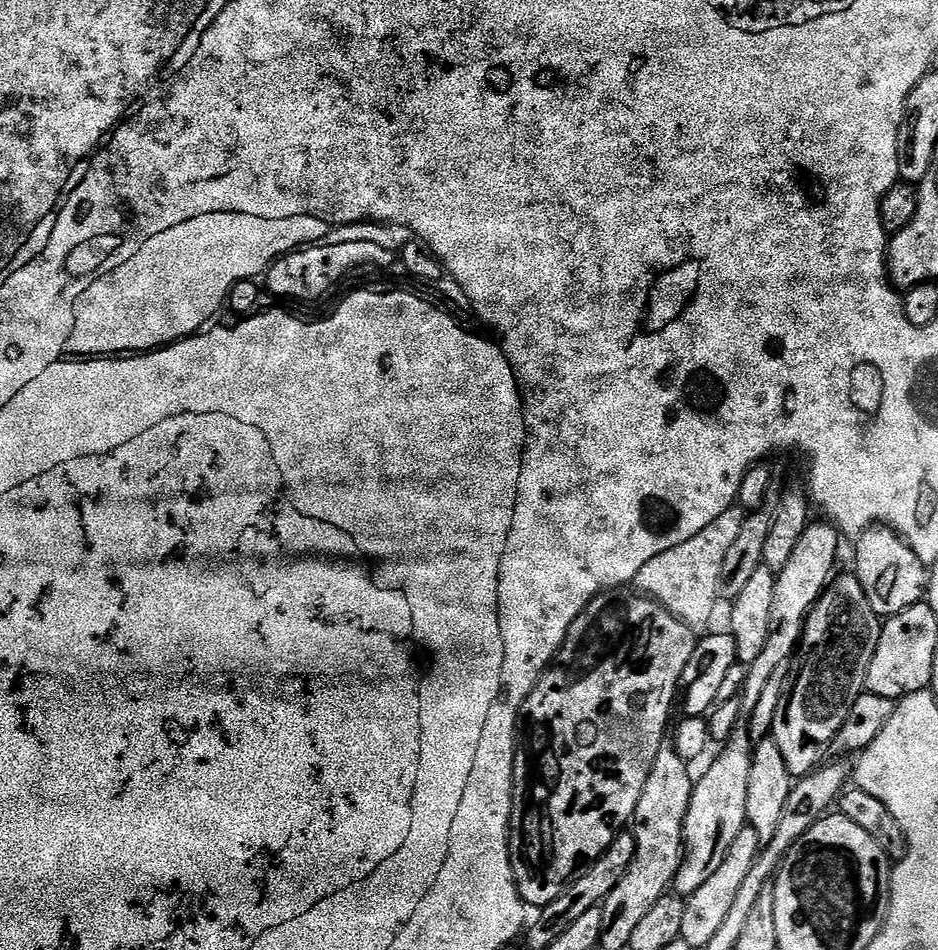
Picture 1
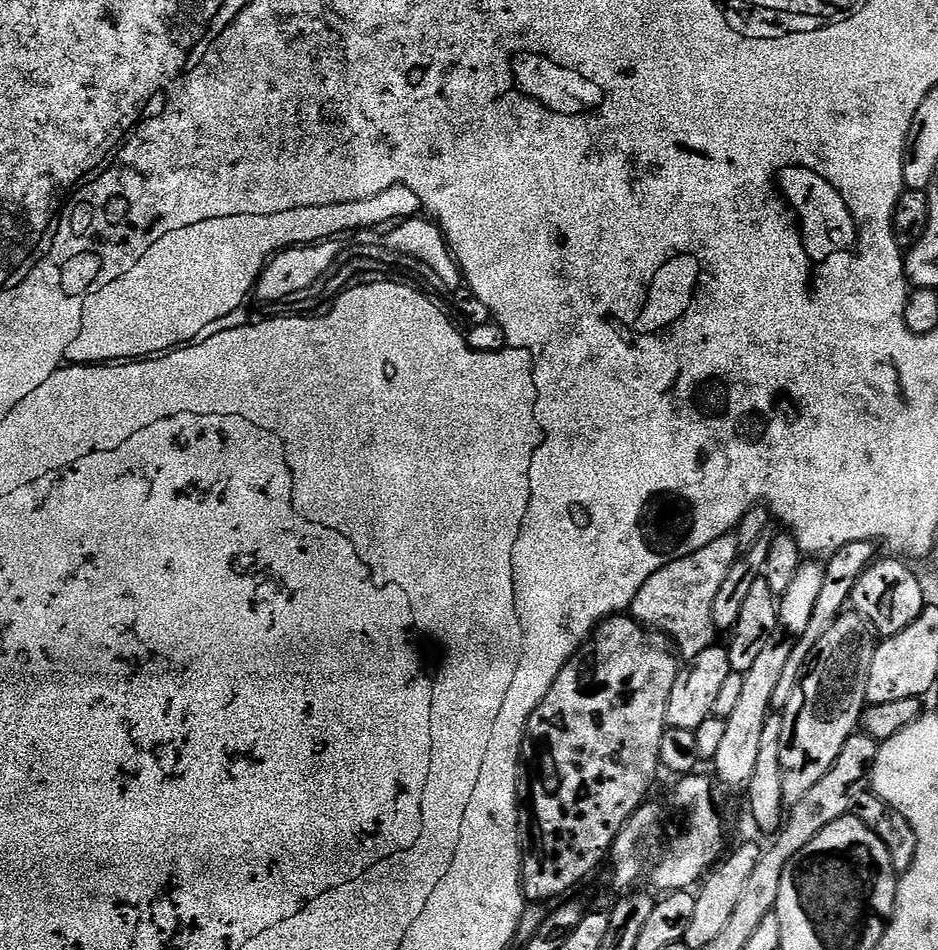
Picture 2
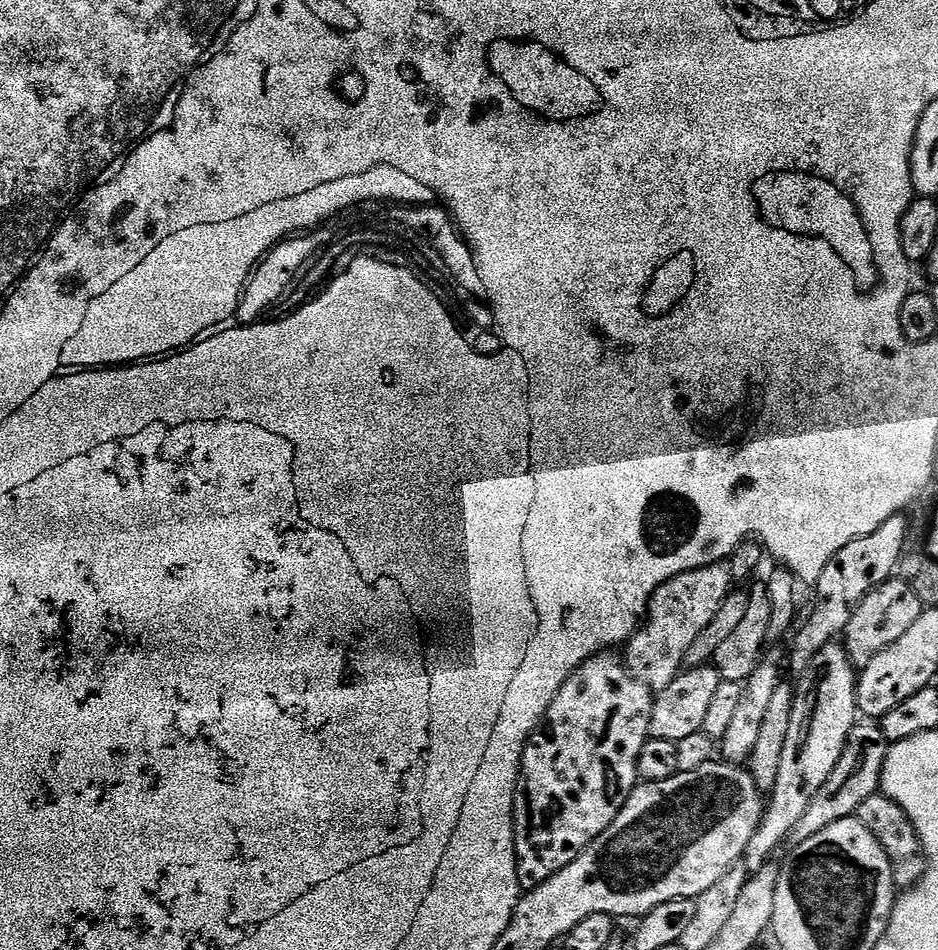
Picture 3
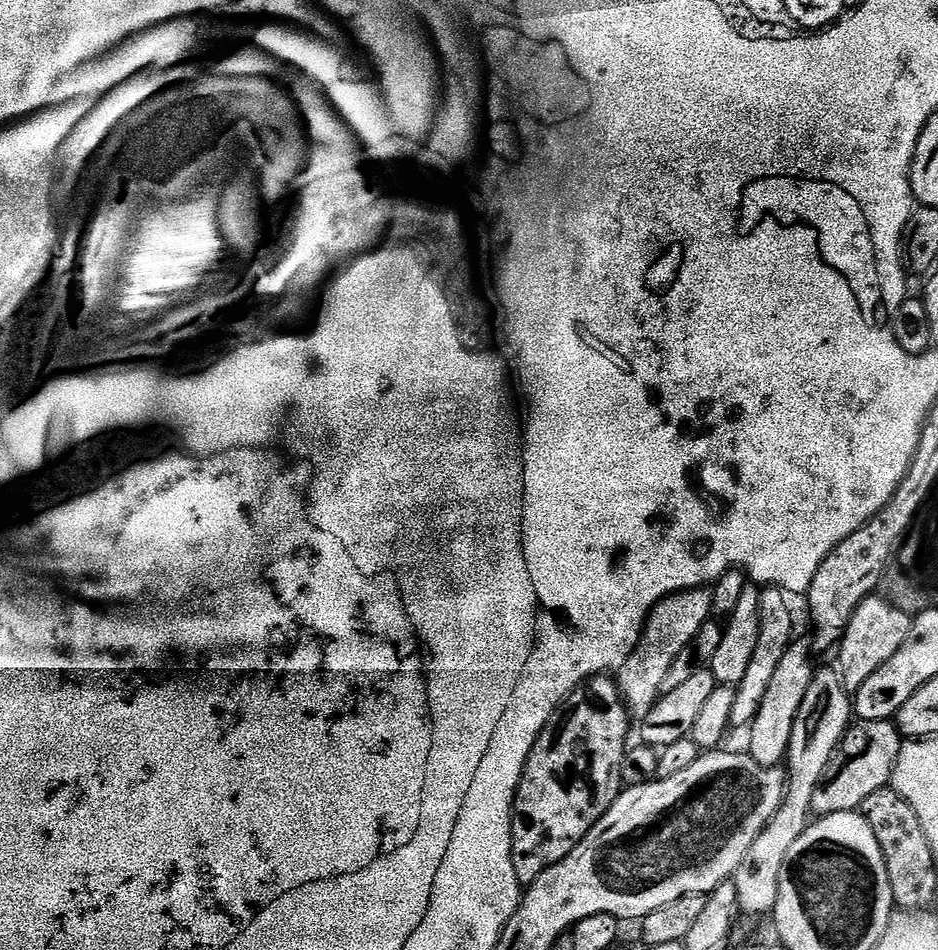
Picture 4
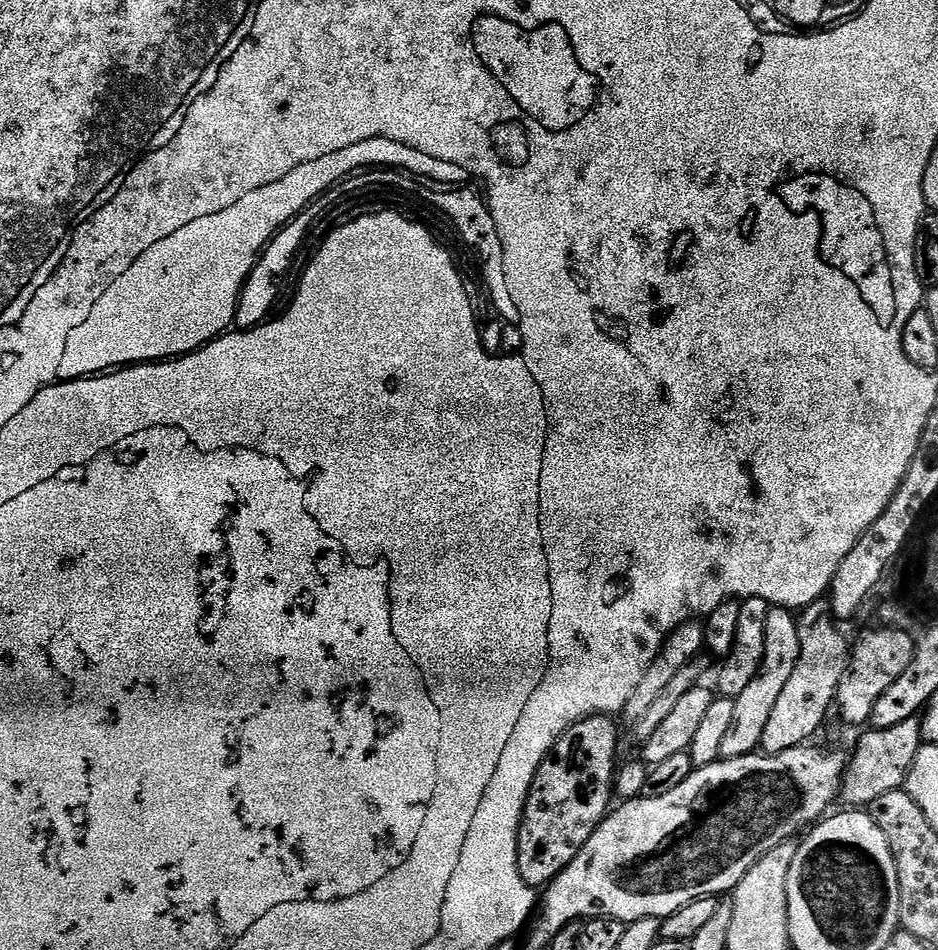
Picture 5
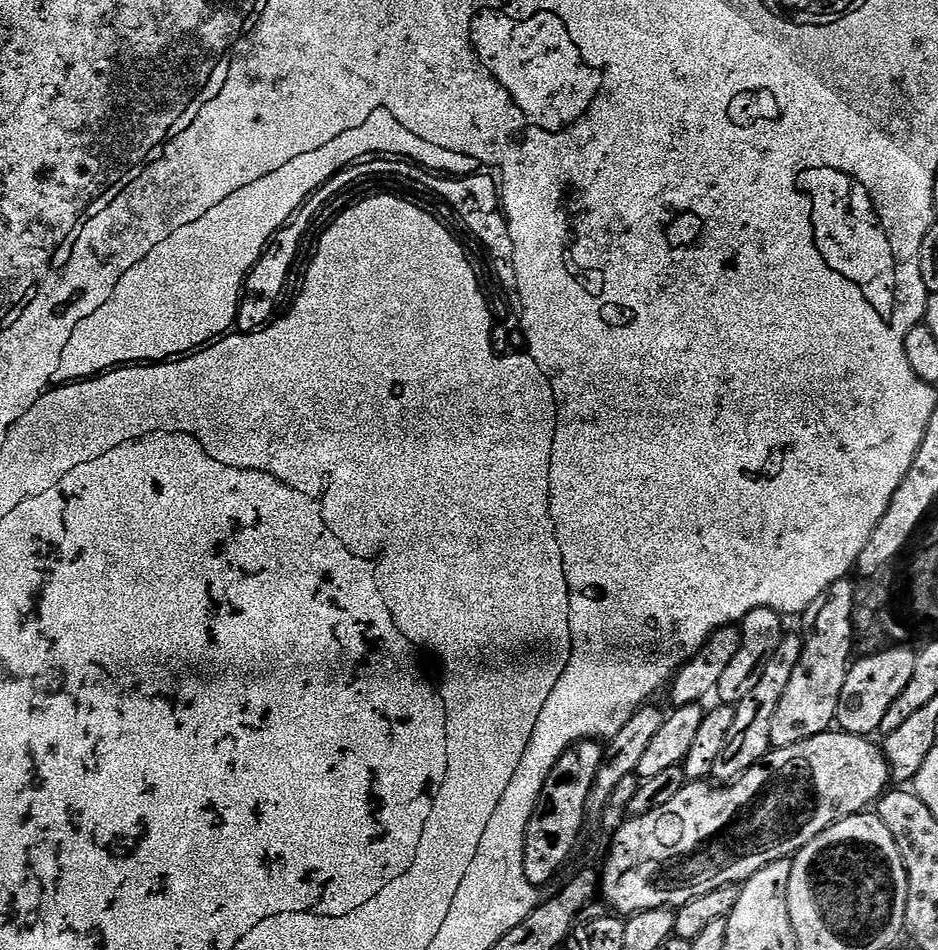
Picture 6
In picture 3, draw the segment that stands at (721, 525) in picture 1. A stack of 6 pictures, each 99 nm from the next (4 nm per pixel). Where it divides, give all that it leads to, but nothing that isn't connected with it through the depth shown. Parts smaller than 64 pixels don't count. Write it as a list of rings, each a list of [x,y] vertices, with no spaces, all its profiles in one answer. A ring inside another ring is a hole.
[[[726,562],[696,568],[667,580],[652,596],[642,627],[626,645],[626,663],[632,675],[653,690],[668,688],[680,675],[688,651],[701,641],[704,628],[712,622],[733,586],[731,565]]]

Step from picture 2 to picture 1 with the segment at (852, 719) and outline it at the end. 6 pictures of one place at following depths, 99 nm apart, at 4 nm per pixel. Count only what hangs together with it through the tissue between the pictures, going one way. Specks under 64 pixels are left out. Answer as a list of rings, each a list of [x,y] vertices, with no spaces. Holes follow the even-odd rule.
[[[855,574],[839,576],[825,588],[804,622],[804,635],[798,649],[800,673],[797,674],[796,681],[791,681],[786,699],[774,714],[770,738],[778,750],[782,750],[782,758],[786,758],[786,766],[793,778],[809,776],[825,763],[824,755],[829,755],[836,735],[848,721],[854,702],[858,702],[858,698],[866,691],[864,683],[870,670],[870,658],[874,658],[874,650],[878,646],[882,620],[870,606],[866,590],[862,590],[862,582]]]

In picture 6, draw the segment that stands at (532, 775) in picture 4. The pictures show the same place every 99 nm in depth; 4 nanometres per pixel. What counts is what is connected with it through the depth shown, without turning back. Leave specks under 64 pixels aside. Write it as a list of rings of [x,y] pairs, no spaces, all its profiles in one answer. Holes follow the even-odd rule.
[[[581,740],[564,751],[554,770],[550,770],[524,839],[524,873],[530,883],[537,886],[550,883],[556,871],[571,858],[580,831],[586,828],[584,811],[603,757],[604,749],[597,741]]]

